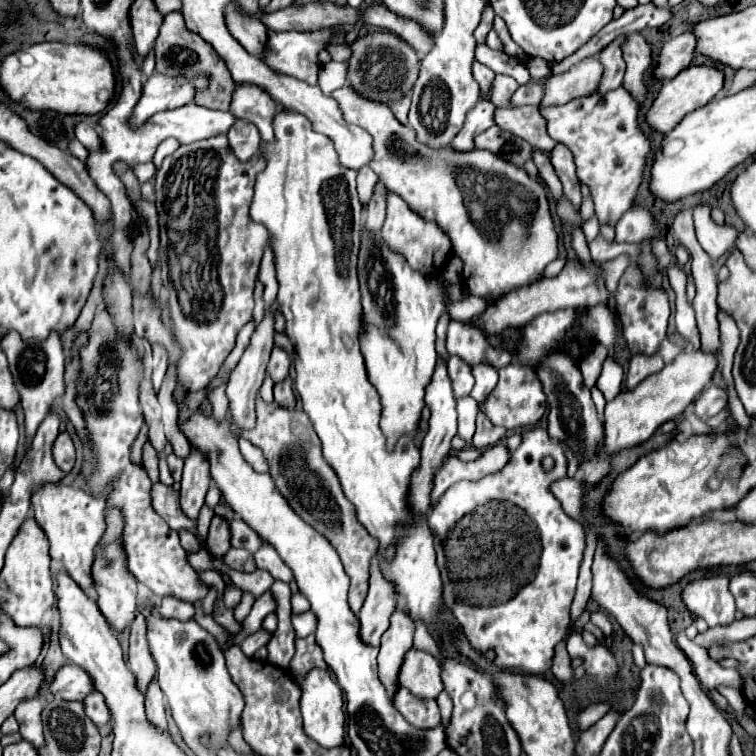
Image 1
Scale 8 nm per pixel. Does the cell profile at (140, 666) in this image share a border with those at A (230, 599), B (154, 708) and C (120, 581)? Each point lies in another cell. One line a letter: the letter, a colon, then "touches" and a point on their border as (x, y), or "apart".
A: apart
B: touches (148, 686)
C: touches (135, 616)

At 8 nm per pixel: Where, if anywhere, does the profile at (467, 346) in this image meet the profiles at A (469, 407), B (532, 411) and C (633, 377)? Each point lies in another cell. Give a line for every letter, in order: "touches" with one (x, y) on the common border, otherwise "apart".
A: apart
B: touches (505, 365)
C: apart

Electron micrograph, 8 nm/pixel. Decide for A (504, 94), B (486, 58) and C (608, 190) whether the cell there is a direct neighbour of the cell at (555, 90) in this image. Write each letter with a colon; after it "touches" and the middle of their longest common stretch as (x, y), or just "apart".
A: apart
B: apart
C: touches (568, 100)

